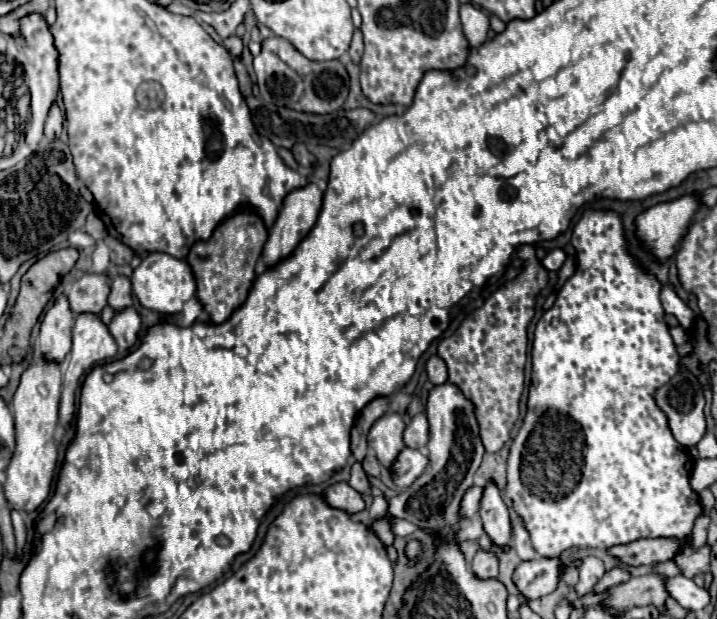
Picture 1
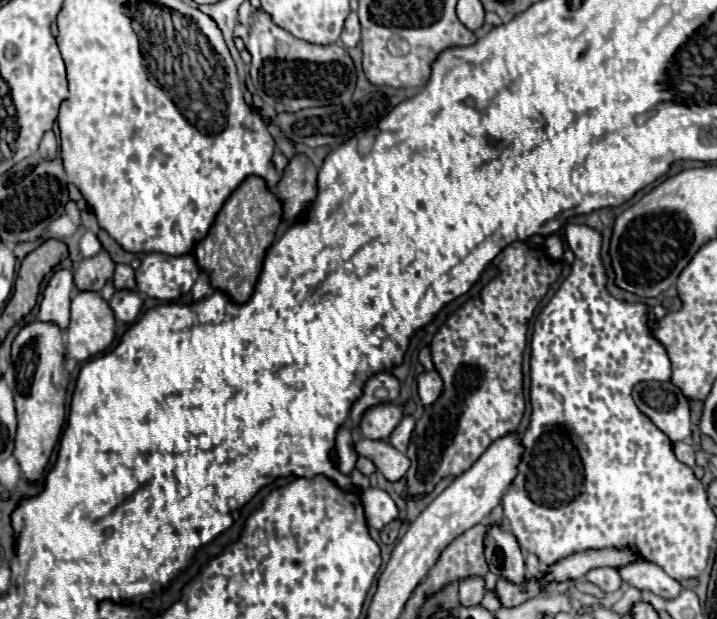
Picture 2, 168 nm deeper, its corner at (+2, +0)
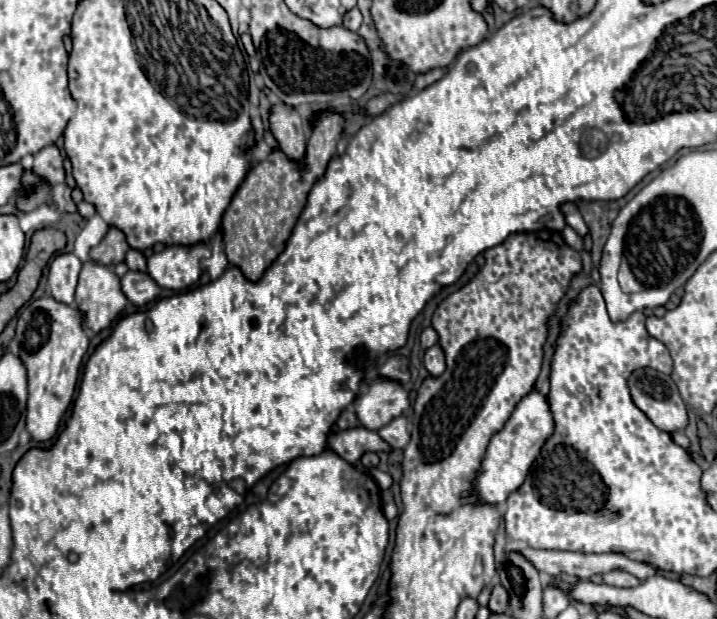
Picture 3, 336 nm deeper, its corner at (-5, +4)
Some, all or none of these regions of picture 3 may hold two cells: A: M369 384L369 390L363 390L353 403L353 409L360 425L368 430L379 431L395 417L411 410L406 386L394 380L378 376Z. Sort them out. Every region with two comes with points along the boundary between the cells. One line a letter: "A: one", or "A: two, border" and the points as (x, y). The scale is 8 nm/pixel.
A: one

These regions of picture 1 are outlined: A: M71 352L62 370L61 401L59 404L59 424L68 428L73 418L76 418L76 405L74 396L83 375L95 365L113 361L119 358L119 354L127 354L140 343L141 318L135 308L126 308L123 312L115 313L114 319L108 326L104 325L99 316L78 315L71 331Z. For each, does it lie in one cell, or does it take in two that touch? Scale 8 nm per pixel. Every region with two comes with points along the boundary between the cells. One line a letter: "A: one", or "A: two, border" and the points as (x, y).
A: two, border (107, 326), (109, 334), (120, 352)

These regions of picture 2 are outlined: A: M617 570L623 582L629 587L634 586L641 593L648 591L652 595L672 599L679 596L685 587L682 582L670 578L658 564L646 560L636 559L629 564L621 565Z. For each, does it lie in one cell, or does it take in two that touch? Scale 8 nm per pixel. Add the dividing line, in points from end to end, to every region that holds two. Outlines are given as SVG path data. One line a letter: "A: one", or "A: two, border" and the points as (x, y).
A: one

